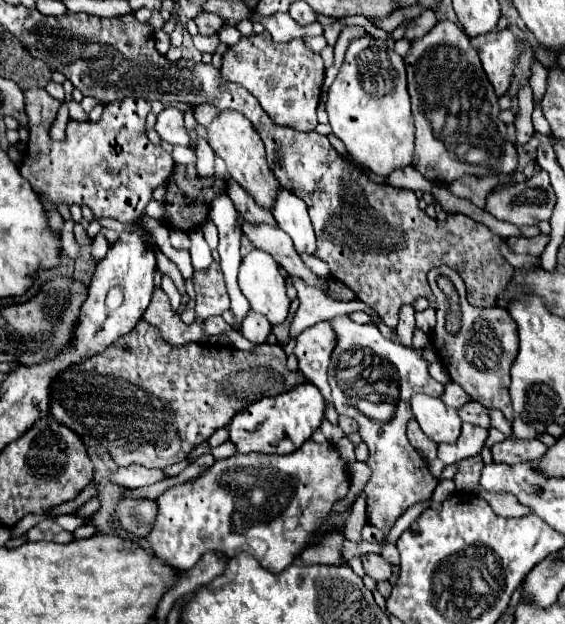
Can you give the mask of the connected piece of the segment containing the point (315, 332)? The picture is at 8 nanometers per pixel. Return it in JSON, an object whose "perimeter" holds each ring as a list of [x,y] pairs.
{"perimeter":[[[328,321],[316,323],[306,331],[302,331],[294,347],[294,353],[300,361],[300,371],[320,389],[326,403],[332,403],[330,387],[326,381],[326,369],[334,347],[336,347],[336,331]]]}

